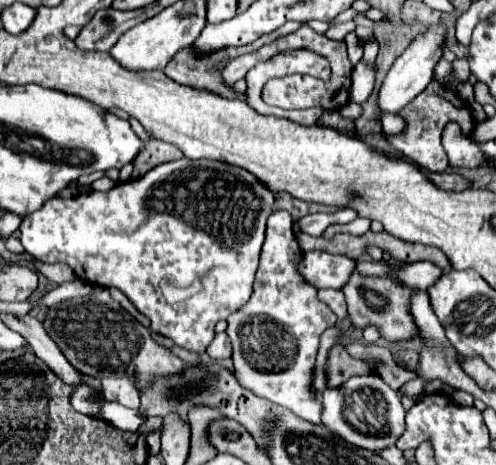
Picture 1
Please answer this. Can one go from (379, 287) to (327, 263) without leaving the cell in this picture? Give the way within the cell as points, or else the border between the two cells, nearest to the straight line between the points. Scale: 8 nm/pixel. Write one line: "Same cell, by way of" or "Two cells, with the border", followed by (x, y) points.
Two cells, with the border (341, 291), (343, 289), (343, 286), (347, 285), (347, 282), (349, 281), (349, 278), (351, 277), (353, 270), (356, 269)

